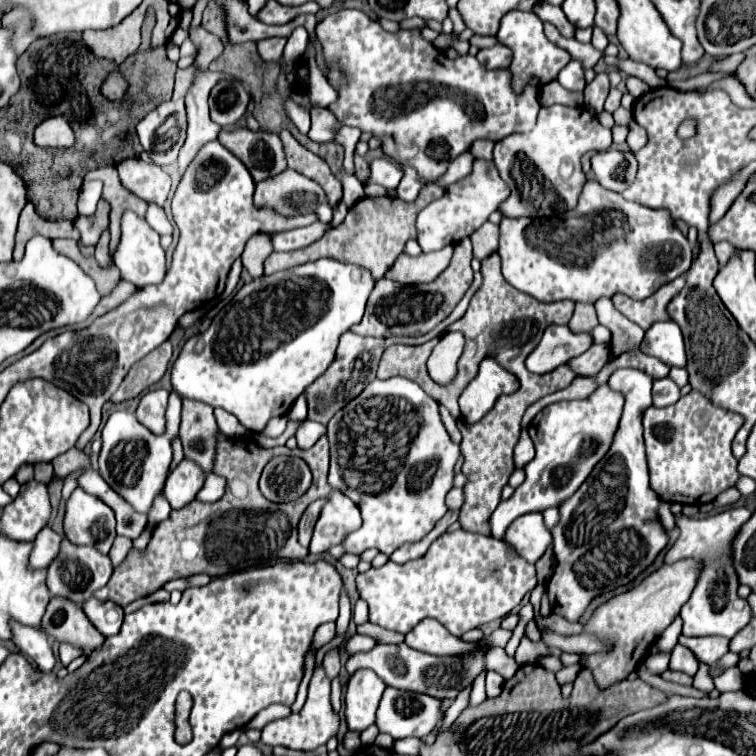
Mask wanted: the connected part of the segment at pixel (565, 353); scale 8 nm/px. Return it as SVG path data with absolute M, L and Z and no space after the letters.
M547 326L539 346L527 358L527 368L535 374L545 374L561 364L581 356L593 344L589 334L573 334L567 326Z

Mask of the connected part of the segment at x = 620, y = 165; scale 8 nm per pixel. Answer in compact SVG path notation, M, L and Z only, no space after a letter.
M605 150L591 158L591 170L603 188L623 192L635 180L637 160L631 152Z

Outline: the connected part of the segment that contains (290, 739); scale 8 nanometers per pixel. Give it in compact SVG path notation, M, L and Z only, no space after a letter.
M317 666L315 672L313 672L313 678L309 682L307 702L301 708L301 712L291 714L291 716L281 718L281 720L269 722L263 728L261 742L269 744L269 746L287 746L287 748L293 748L293 750L313 750L313 748L317 748L321 744L327 744L327 740L331 736L335 736L337 728L339 728L339 716L331 708L329 694L331 694L331 682L325 678L323 666Z

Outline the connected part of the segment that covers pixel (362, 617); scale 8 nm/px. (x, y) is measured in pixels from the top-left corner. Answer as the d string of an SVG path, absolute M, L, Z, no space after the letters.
M359 598L359 600L357 600L357 604L353 606L353 622L359 626L359 624L367 622L367 618L369 618L369 612L367 612L367 602Z

